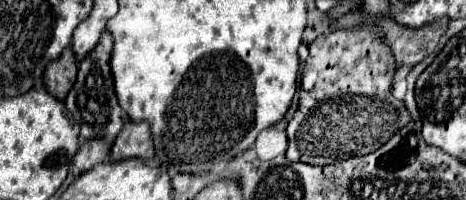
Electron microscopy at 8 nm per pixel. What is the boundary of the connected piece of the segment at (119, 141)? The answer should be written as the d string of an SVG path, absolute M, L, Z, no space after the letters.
M128 120L112 144L110 160L112 162L120 162L128 158L152 160L152 156L154 150L152 150L152 136L148 124L136 124Z

